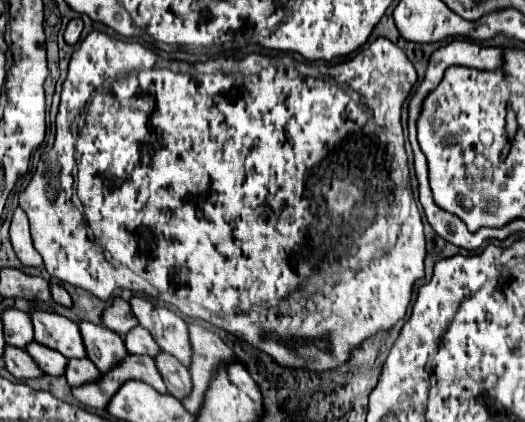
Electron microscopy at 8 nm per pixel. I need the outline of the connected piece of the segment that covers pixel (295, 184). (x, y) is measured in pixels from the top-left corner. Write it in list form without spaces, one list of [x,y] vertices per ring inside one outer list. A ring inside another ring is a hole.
[[[102,32],[88,34],[82,40],[80,48],[72,54],[70,72],[68,72],[66,82],[62,84],[62,100],[60,100],[60,110],[56,116],[54,146],[52,146],[52,150],[44,152],[40,156],[38,168],[36,168],[28,188],[20,194],[20,208],[28,214],[32,240],[34,240],[36,250],[44,258],[46,272],[52,278],[58,278],[62,282],[68,282],[72,286],[78,286],[78,288],[92,292],[100,300],[108,300],[112,296],[114,288],[132,290],[132,284],[134,284],[132,272],[134,272],[140,276],[140,280],[144,284],[148,284],[150,292],[162,294],[162,296],[154,294],[156,298],[176,306],[186,316],[200,314],[200,310],[208,310],[208,322],[222,326],[226,332],[236,332],[240,338],[250,340],[256,348],[268,352],[280,366],[284,364],[290,368],[300,368],[300,366],[312,368],[312,370],[336,368],[338,364],[346,362],[348,352],[352,348],[356,348],[362,340],[374,336],[378,330],[392,328],[400,318],[404,318],[406,308],[412,298],[414,282],[424,278],[424,256],[426,256],[420,214],[418,212],[410,214],[414,202],[412,202],[412,194],[410,194],[408,162],[406,162],[400,122],[400,110],[402,110],[400,106],[406,100],[412,84],[416,82],[416,70],[410,64],[410,60],[406,58],[406,54],[390,40],[378,38],[372,44],[368,44],[366,48],[362,48],[356,56],[348,58],[346,62],[330,66],[328,76],[332,76],[332,78],[328,78],[328,76],[304,78],[296,70],[296,66],[264,66],[264,62],[268,62],[268,60],[264,60],[262,56],[256,56],[256,54],[252,54],[240,62],[218,60],[216,66],[220,72],[216,72],[216,74],[202,74],[202,72],[176,74],[166,68],[164,70],[148,68],[148,62],[154,62],[154,60],[156,58],[152,54],[148,56],[140,44],[126,44],[122,40],[114,42],[110,36],[106,36]],[[349,90],[356,90],[362,96],[362,102],[354,100],[349,94]],[[82,112],[84,112],[84,126],[78,132],[78,126],[80,126],[78,120],[80,120]],[[75,167],[78,168],[78,196],[84,204],[84,214],[78,212],[78,208],[70,200],[74,184],[72,174]],[[86,223],[92,228],[94,239],[88,238]],[[374,226],[380,226],[382,232],[386,232],[386,228],[390,232],[390,226],[400,226],[398,230],[392,230],[392,234],[396,236],[394,246],[370,246],[370,242],[374,242],[374,238],[370,236],[370,240],[368,240],[368,232],[372,232]],[[96,244],[102,246],[104,250],[108,250],[120,266],[114,268],[110,262],[94,262],[94,246]],[[321,337],[328,337],[332,340],[330,352],[320,352],[314,344],[302,342],[302,339],[310,341]],[[282,340],[296,340],[296,349],[290,349],[285,342],[281,342]]]

